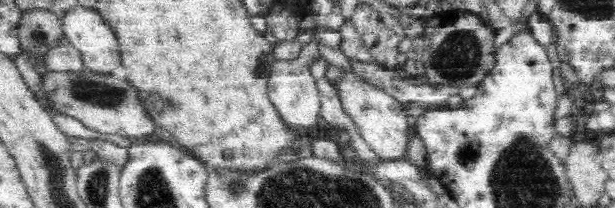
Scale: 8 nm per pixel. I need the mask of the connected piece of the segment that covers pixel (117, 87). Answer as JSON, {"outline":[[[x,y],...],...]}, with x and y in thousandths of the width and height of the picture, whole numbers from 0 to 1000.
{"outline":[[[138,332],[138,346],[86,346],[81,337],[73,365],[68,365],[68,423],[83,471],[83,505],[93,548],[106,548],[122,563],[151,630],[167,644],[192,644],[203,663],[239,663],[250,654],[259,635],[259,601],[249,582],[231,495],[226,438],[207,380],[197,385],[184,356],[158,351]]]}

